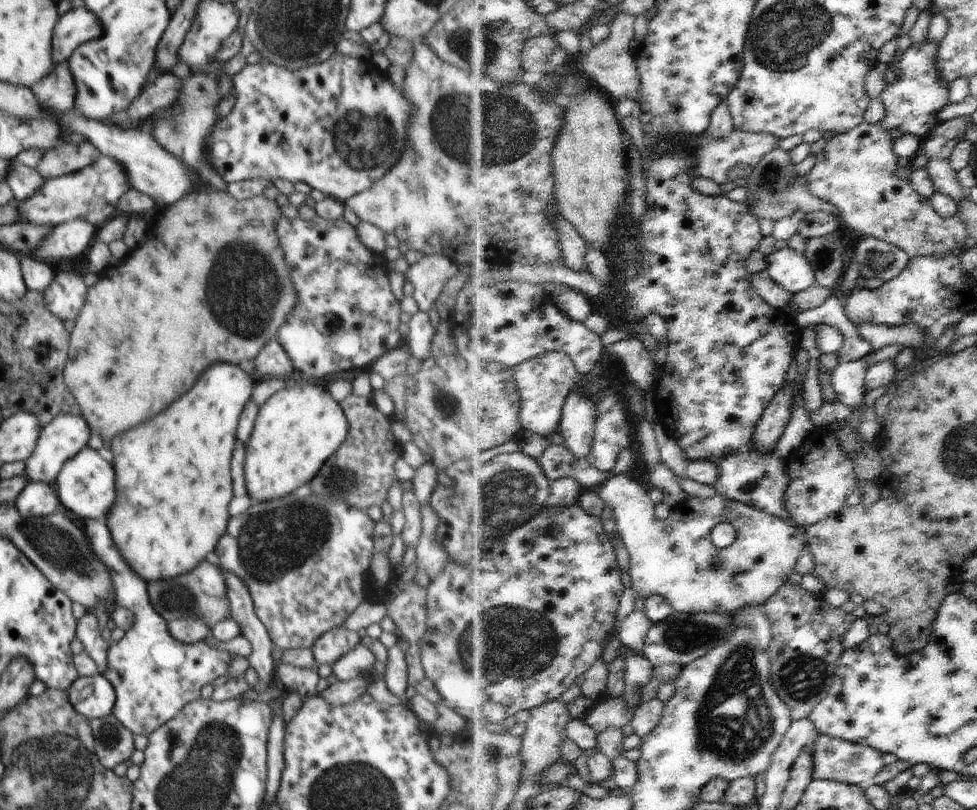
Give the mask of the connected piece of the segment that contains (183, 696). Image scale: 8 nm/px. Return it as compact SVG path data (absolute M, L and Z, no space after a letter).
M104 518L85 521L83 530L91 543L92 551L109 569L116 604L130 610L134 618L134 623L125 632L125 636L109 646L105 672L102 674L115 691L113 716L132 735L149 737L174 718L184 706L200 699L202 687L225 676L233 662L233 656L204 641L182 643L175 640L170 635L168 623L149 604L147 582L118 554Z

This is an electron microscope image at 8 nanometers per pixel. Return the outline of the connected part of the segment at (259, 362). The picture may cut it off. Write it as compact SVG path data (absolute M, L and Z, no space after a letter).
M270 340L258 356L252 360L258 379L289 378L294 370L282 346L277 340Z

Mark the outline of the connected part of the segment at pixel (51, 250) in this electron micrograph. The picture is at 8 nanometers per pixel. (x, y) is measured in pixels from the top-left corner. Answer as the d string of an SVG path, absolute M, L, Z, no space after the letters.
M80 219L54 226L32 254L37 260L51 263L55 258L76 258L93 244L96 232L97 228L90 222Z

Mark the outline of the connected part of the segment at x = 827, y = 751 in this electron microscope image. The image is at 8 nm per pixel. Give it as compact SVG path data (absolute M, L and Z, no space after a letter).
M822 735L816 742L815 779L831 779L852 785L862 785L871 782L886 768L884 753L863 743L849 742L842 738Z

